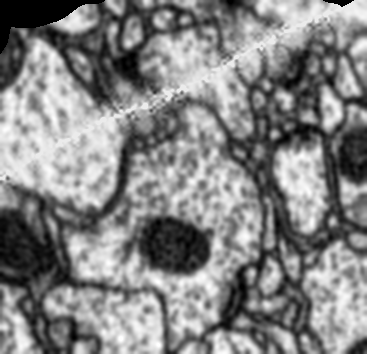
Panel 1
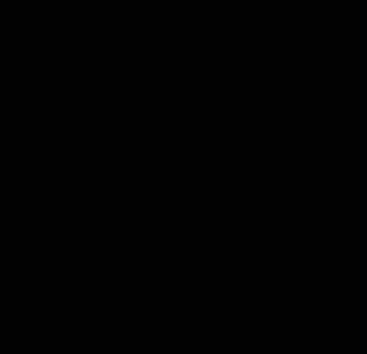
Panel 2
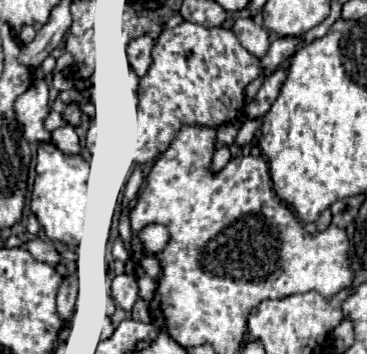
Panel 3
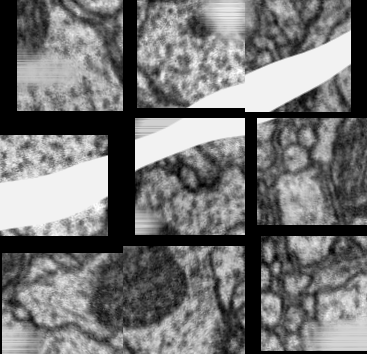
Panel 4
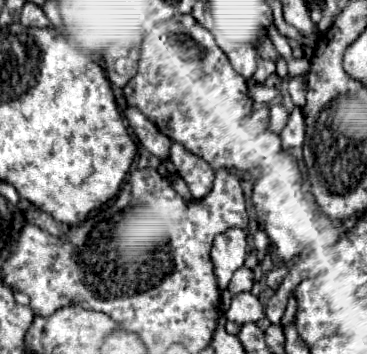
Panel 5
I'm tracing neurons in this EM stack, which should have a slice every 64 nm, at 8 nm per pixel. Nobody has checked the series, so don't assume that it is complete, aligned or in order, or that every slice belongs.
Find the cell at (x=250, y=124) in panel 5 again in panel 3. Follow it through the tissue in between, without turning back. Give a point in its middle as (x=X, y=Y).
(x=73, y=117)

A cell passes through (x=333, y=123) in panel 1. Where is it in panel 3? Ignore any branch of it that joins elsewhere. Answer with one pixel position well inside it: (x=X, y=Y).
(x=31, y=108)

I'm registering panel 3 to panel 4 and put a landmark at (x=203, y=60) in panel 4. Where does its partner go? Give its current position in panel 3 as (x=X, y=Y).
(x=191, y=91)

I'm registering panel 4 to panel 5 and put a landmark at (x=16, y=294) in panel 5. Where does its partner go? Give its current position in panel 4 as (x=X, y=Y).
(x=15, y=309)

